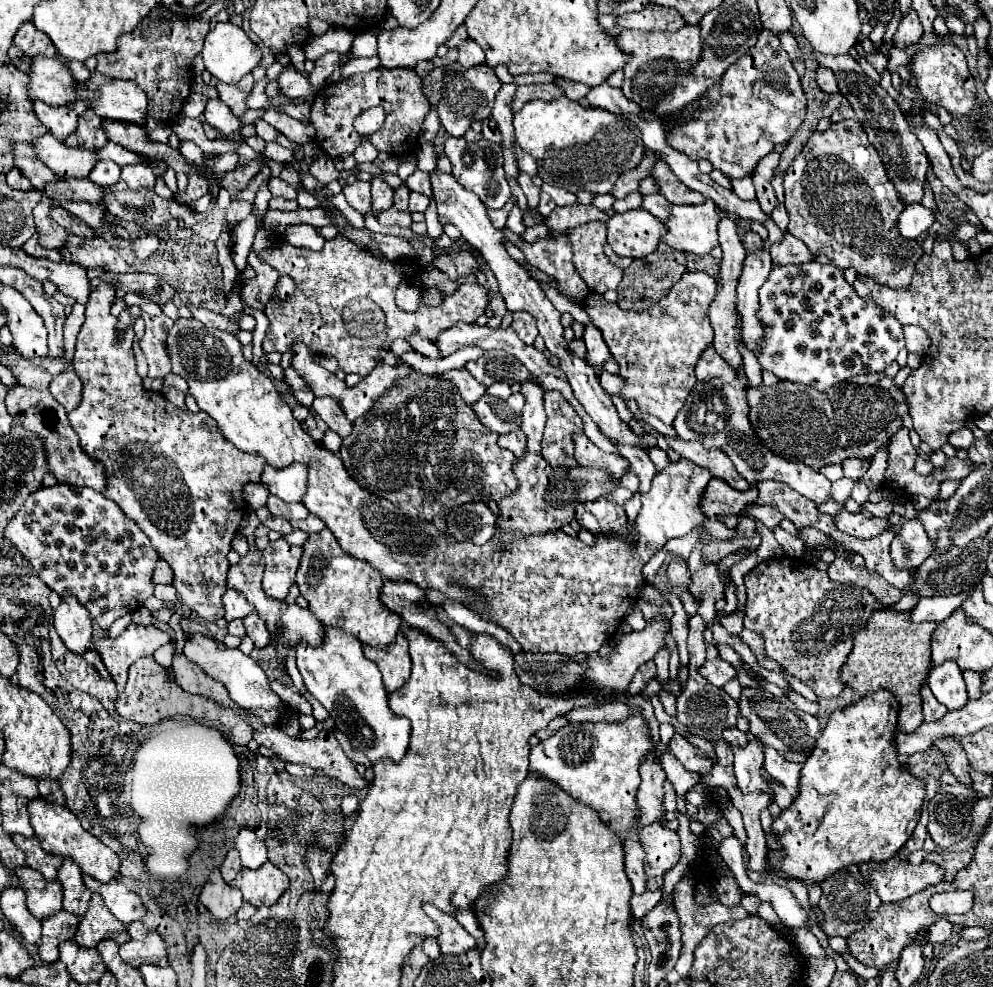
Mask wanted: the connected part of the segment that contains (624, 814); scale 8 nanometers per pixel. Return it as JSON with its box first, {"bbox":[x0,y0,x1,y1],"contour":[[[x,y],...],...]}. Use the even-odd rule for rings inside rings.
{"bbox":[529,715,653,833],"contour":[[[643,715],[629,717],[623,723],[571,723],[559,729],[553,737],[541,741],[531,749],[529,771],[553,781],[559,789],[567,791],[575,801],[585,803],[587,807],[599,813],[599,819],[611,827],[613,833],[627,833],[639,829],[639,807],[637,807],[637,789],[639,789],[639,765],[643,755],[653,747],[649,737],[649,727]]]}

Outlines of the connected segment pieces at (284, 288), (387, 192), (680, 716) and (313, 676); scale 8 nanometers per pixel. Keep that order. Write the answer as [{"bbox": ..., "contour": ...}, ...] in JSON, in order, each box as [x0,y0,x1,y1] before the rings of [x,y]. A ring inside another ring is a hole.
[{"bbox":[275,275,295,301],"contour":[[[287,275],[279,277],[277,285],[275,285],[275,299],[285,301],[291,293],[295,293],[295,281],[291,281],[291,277],[287,277]]]},{"bbox":[371,179,393,217],"contour":[[[373,179],[371,181],[371,213],[377,217],[381,211],[387,211],[393,207],[393,189],[383,181],[383,179]]]},{"bbox":[675,615,739,745],"contour":[[[695,615],[689,619],[689,637],[687,637],[687,649],[691,655],[689,661],[689,679],[683,687],[683,693],[677,697],[677,715],[675,719],[687,727],[689,733],[699,735],[703,739],[707,739],[711,745],[715,745],[715,741],[719,741],[719,737],[723,735],[725,729],[731,729],[737,725],[737,717],[739,717],[739,707],[737,701],[725,693],[725,689],[719,689],[715,685],[711,685],[701,673],[699,673],[699,665],[703,665],[705,661],[705,641],[703,641],[703,631],[705,631],[705,621]]]},{"bbox":[297,629,411,763],"contour":[[[325,629],[321,647],[299,645],[297,667],[309,693],[329,711],[335,727],[349,737],[355,751],[361,751],[371,763],[381,759],[401,761],[407,755],[411,723],[405,717],[391,713],[381,673],[377,665],[363,655],[361,643],[355,641],[351,633]]]}]

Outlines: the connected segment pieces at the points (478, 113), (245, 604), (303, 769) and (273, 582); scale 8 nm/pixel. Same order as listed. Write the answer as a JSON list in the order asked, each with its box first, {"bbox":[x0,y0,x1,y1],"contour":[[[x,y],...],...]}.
[{"bbox":[415,61,501,137],"contour":[[[421,61],[419,65],[415,65],[415,71],[423,81],[423,93],[429,97],[429,103],[439,113],[441,127],[451,137],[463,137],[473,121],[483,121],[491,115],[493,99],[501,87],[501,81],[489,65],[483,63],[465,69],[459,61],[453,61],[443,67],[435,67],[429,61]]]},{"bbox":[223,589,253,621],"contour":[[[227,589],[223,595],[223,605],[225,605],[225,619],[233,621],[233,619],[243,619],[245,615],[249,615],[253,609],[253,605],[243,597],[243,593],[239,593],[237,589]]]},{"bbox":[285,763,315,777],"contour":[[[285,763],[285,769],[290,775],[296,777],[315,775],[314,769],[300,764]]]},{"bbox":[263,537,301,599],"contour":[[[283,537],[275,543],[269,543],[263,551],[265,559],[265,575],[263,575],[263,591],[273,599],[285,599],[289,587],[295,583],[295,573],[299,569],[301,547],[289,545]]]}]

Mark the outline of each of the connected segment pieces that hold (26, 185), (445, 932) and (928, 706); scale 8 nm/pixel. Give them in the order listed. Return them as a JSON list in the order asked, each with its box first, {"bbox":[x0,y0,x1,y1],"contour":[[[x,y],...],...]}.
[{"bbox":[7,169,33,191],"contour":[[[11,169],[11,173],[7,173],[7,185],[11,189],[21,189],[21,191],[33,189],[33,185],[29,183],[29,179],[19,169]]]},{"bbox":[423,903,477,953],"contour":[[[423,903],[423,911],[439,925],[437,943],[441,947],[441,953],[463,953],[477,945],[477,941],[451,915],[427,903]]]},{"bbox":[921,683,947,721],"contour":[[[927,683],[921,685],[921,699],[923,699],[923,717],[925,717],[925,721],[937,721],[947,713],[947,709],[943,709],[943,705],[939,705],[939,701],[935,701],[935,695],[931,693]]]}]

